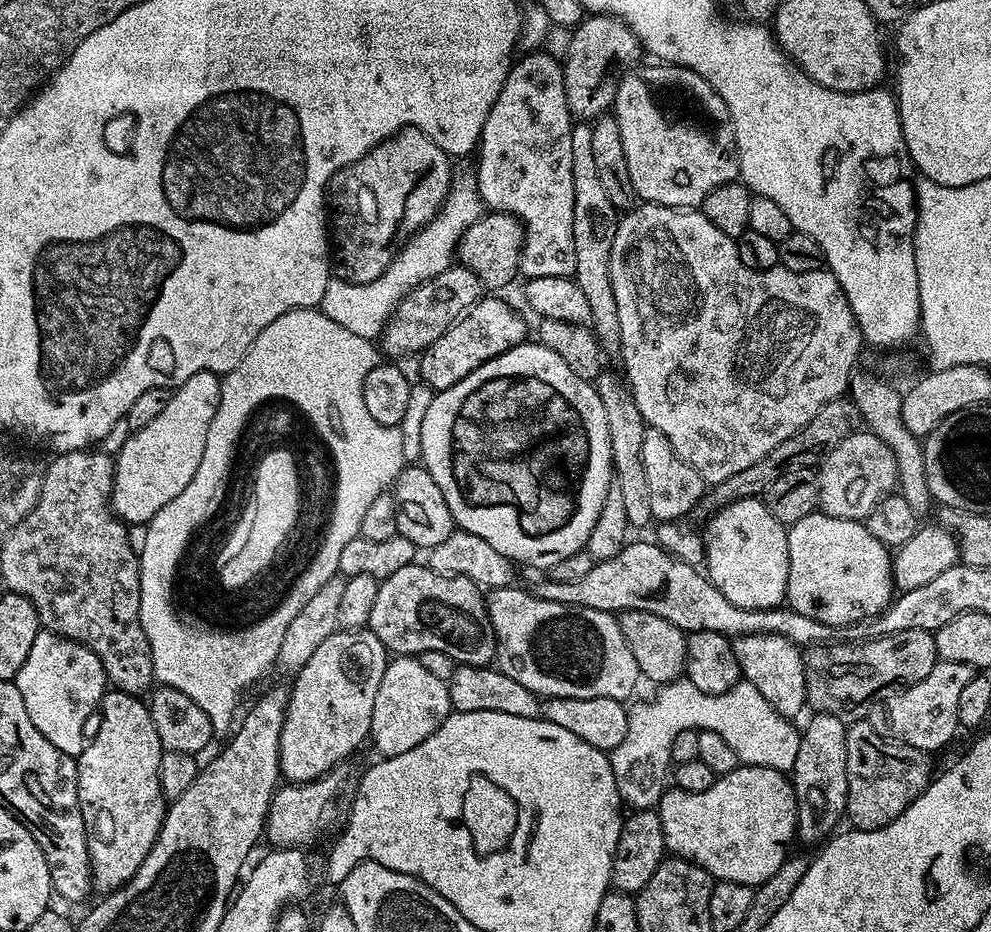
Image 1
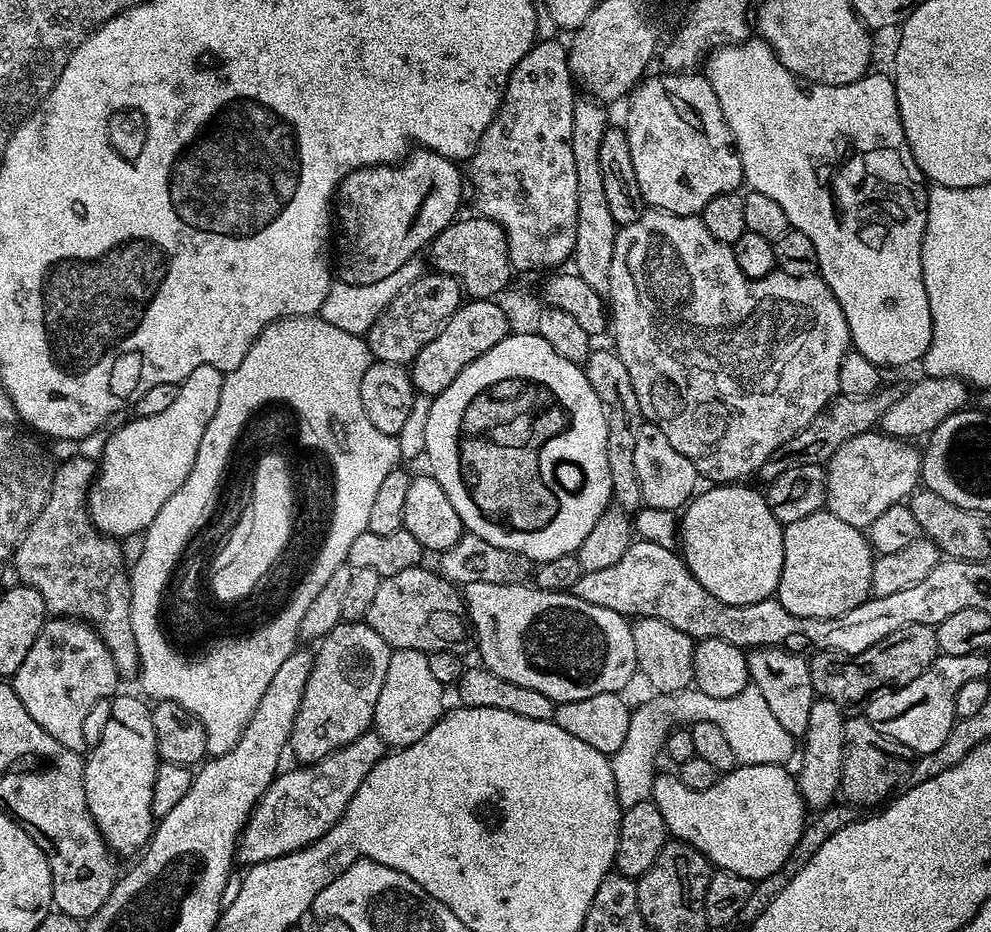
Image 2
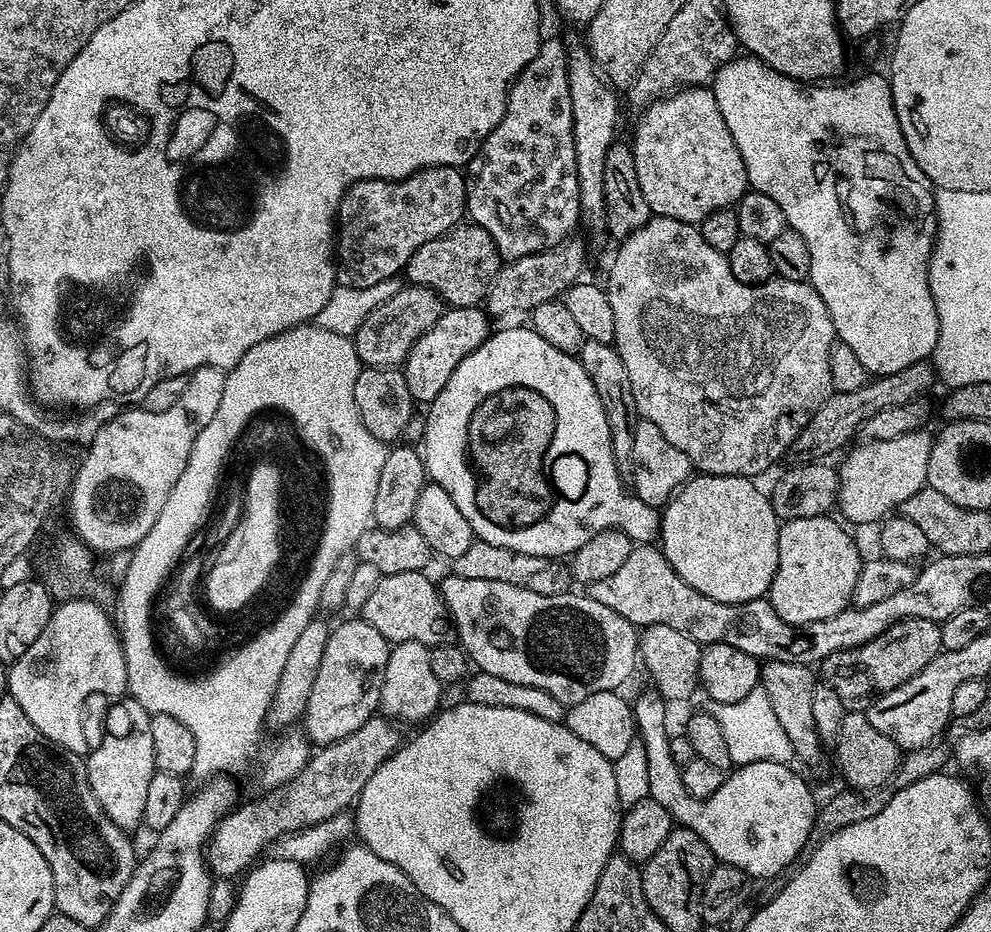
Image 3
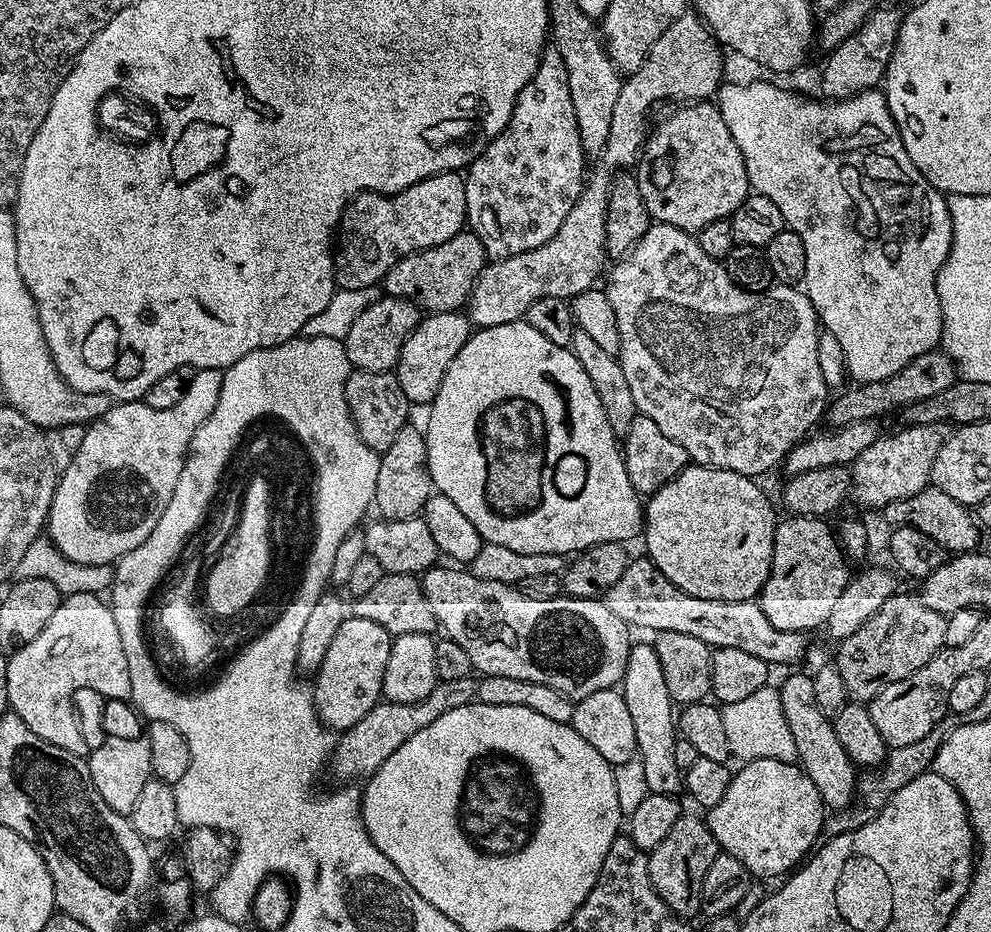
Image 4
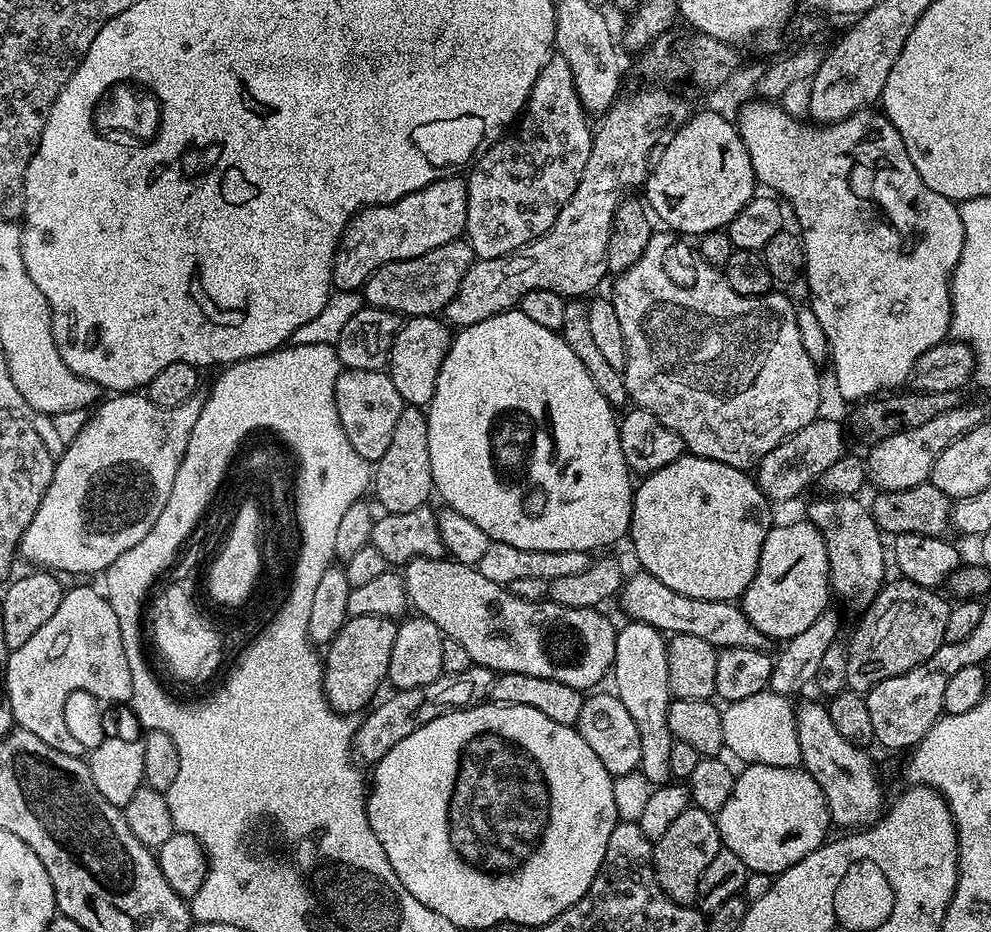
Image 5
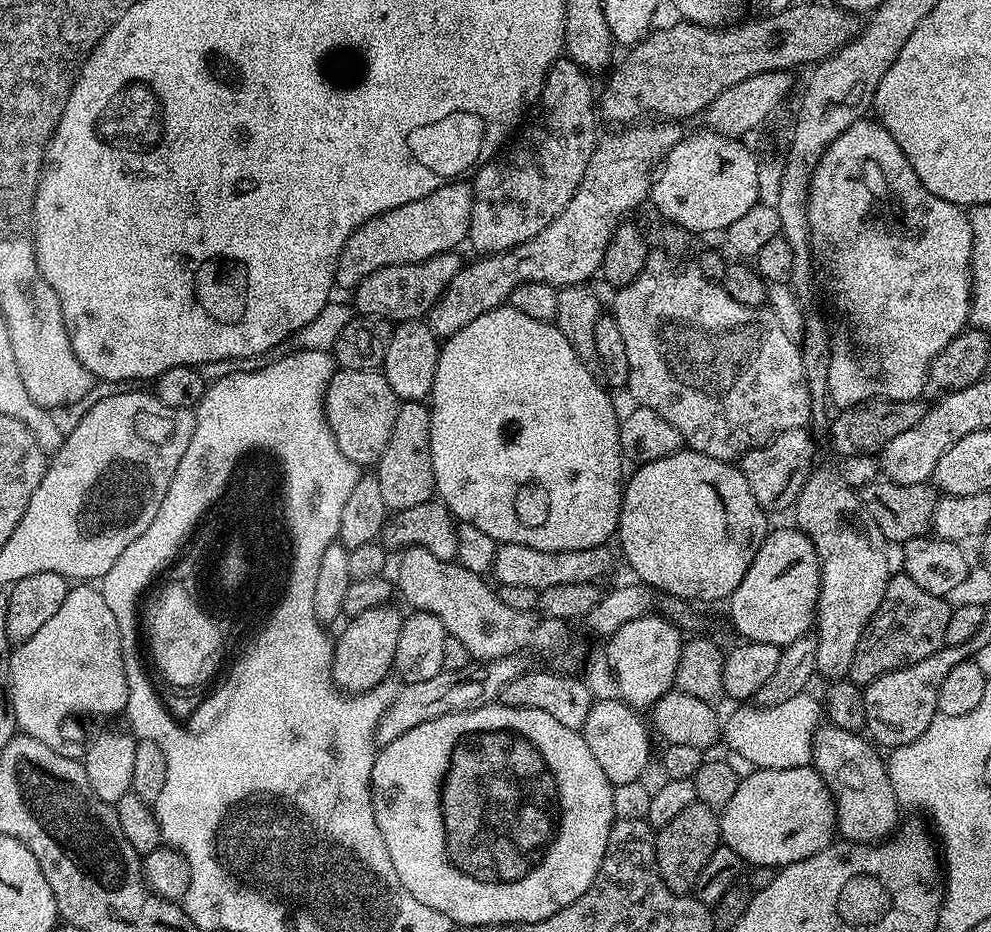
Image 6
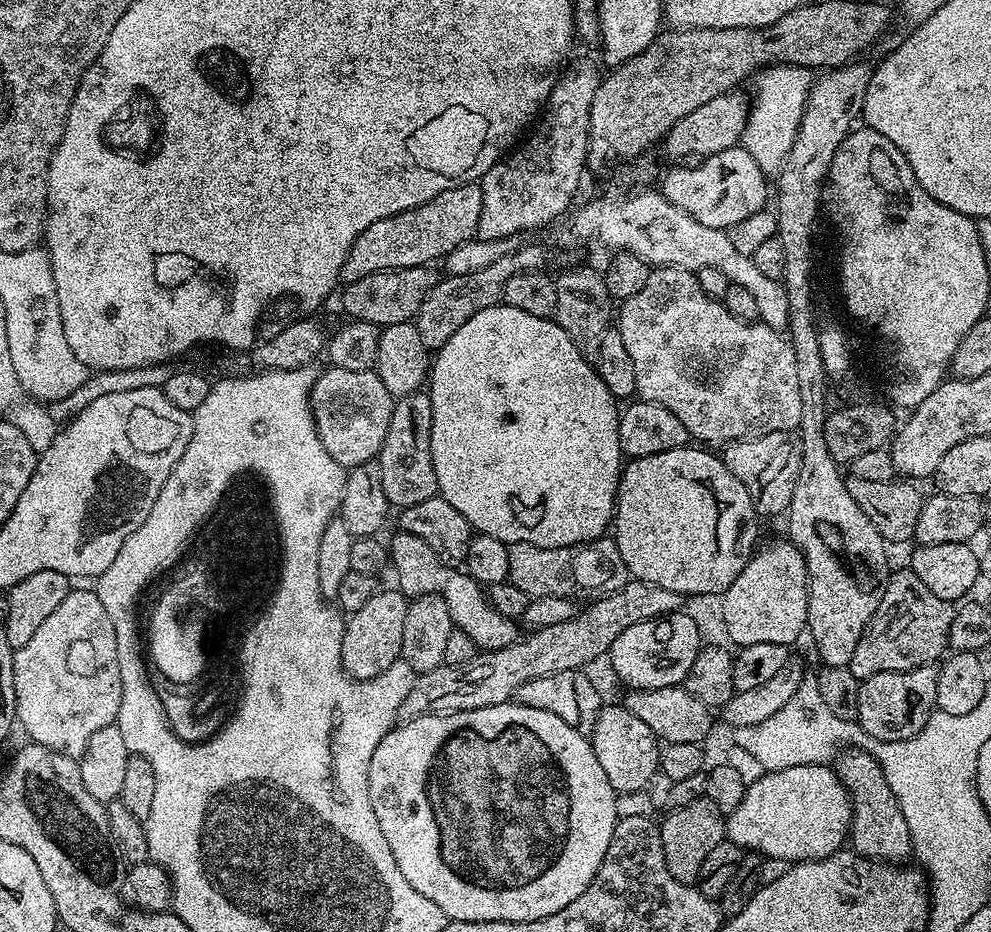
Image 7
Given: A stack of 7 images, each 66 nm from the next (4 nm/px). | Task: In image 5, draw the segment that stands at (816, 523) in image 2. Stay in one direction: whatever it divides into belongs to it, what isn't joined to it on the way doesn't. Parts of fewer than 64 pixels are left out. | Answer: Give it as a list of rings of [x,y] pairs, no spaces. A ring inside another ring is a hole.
[[[801,518],[793,524],[779,524],[768,529],[758,570],[744,591],[742,607],[746,618],[763,636],[787,642],[802,634],[829,607],[832,571],[824,535],[811,522]]]

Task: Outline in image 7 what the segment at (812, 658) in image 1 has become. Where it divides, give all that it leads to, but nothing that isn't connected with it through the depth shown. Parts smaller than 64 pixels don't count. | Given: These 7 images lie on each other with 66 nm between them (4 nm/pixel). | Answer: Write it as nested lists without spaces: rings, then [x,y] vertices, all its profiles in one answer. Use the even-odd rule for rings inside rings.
[[[907,567],[889,575],[884,584],[882,602],[874,618],[866,626],[854,658],[848,667],[856,680],[865,680],[879,672],[905,672],[921,668],[923,664],[935,665],[949,651],[950,621],[956,613],[953,601],[938,598],[938,594],[926,587]]]

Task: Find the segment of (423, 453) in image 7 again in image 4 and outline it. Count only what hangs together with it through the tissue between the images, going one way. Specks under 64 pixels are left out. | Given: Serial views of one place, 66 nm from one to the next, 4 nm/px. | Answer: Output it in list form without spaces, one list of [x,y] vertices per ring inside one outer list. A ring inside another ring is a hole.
[[[406,426],[398,430],[398,434],[391,444],[390,450],[386,450],[380,457],[378,466],[378,486],[376,487],[376,498],[374,508],[385,520],[405,520],[411,516],[420,516],[424,511],[426,502],[434,494],[432,475],[428,472],[428,442],[423,431],[420,432],[413,426]]]

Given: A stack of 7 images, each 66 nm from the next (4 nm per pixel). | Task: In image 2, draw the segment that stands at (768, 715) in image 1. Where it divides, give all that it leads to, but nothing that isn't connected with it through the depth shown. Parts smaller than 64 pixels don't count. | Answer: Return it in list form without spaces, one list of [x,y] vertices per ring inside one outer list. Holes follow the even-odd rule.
[[[693,686],[683,688],[681,692],[656,694],[651,698],[653,700],[646,701],[641,708],[632,708],[630,730],[626,730],[626,739],[610,756],[614,790],[618,794],[621,809],[638,806],[638,802],[652,798],[654,778],[658,775],[656,759],[661,759],[668,733],[677,726],[714,722],[714,726],[718,726],[718,730],[722,730],[723,736],[730,741],[730,747],[734,749],[740,764],[789,763],[794,738],[786,734],[782,726],[778,726],[770,706],[766,706],[766,698],[762,698],[756,688],[744,688],[742,694],[734,694],[734,698],[710,698],[710,694],[702,694]]]

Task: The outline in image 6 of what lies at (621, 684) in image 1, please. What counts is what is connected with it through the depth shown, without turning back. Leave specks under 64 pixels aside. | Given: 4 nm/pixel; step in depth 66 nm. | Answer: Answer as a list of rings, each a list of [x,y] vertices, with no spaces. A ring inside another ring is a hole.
[[[406,548],[399,553],[399,556],[400,565],[396,568],[396,580],[394,579],[398,596],[400,592],[401,598],[409,604],[407,606],[409,609],[434,614],[438,618],[438,622],[442,622],[442,626],[448,631],[449,636],[458,638],[458,642],[466,645],[466,650],[470,650],[473,661],[506,658],[517,650],[523,650],[525,653],[533,652],[534,655],[541,656],[548,663],[545,665],[569,674],[575,673],[576,667],[583,662],[584,644],[572,637],[572,632],[568,629],[571,627],[565,621],[540,618],[536,624],[535,615],[510,610],[502,602],[499,591],[491,583],[488,585],[484,576],[466,570],[459,562],[434,558],[434,554],[430,554],[430,550],[425,548]]]

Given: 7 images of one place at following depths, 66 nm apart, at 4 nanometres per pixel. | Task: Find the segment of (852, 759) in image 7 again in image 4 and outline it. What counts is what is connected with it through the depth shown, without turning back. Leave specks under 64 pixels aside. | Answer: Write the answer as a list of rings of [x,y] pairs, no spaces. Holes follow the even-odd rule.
[[[811,675],[805,676],[788,676],[784,680],[784,685],[779,685],[780,701],[782,702],[782,714],[786,714],[786,726],[790,726],[790,738],[794,738],[794,750],[800,768],[818,786],[818,794],[822,798],[825,809],[839,810],[848,807],[852,802],[852,797],[858,791],[858,768],[853,764],[852,759],[842,750],[838,742],[838,734],[834,734],[832,721],[824,715],[824,711],[818,706],[814,698],[814,682]]]

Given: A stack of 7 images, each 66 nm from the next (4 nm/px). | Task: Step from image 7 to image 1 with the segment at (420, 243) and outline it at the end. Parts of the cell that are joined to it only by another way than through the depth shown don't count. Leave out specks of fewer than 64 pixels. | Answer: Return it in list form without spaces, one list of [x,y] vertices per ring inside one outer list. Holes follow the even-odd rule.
[[[401,128],[389,140],[375,144],[358,162],[335,172],[326,189],[335,275],[365,284],[383,274],[406,241],[436,217],[452,185],[452,164],[422,130]]]

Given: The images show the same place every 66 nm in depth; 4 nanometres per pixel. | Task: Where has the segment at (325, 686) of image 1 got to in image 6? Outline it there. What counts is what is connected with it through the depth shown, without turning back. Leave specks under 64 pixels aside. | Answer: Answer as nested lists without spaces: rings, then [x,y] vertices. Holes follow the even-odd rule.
[[[389,602],[374,606],[363,614],[351,617],[337,635],[332,649],[332,677],[336,687],[345,694],[365,692],[389,679],[396,662],[398,634],[402,634],[404,616]]]

